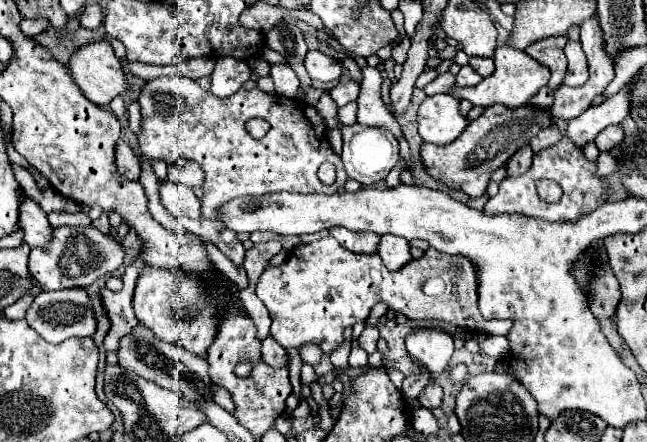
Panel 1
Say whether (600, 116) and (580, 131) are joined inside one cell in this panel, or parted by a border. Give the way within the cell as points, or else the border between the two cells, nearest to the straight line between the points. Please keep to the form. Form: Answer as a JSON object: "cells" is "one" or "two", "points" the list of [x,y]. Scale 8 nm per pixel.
{"cells":"one","points":[[588,119]]}

